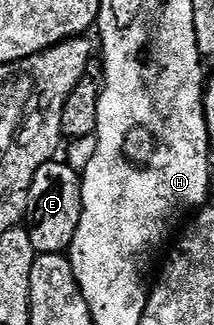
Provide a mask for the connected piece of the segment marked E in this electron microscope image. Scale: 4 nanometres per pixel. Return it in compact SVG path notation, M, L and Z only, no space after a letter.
M49 161L34 173L34 181L28 190L28 207L22 213L22 223L30 237L30 245L34 245L37 255L58 255L67 252L74 241L74 233L78 229L78 221L82 213L82 193L80 192L81 176L66 161Z

